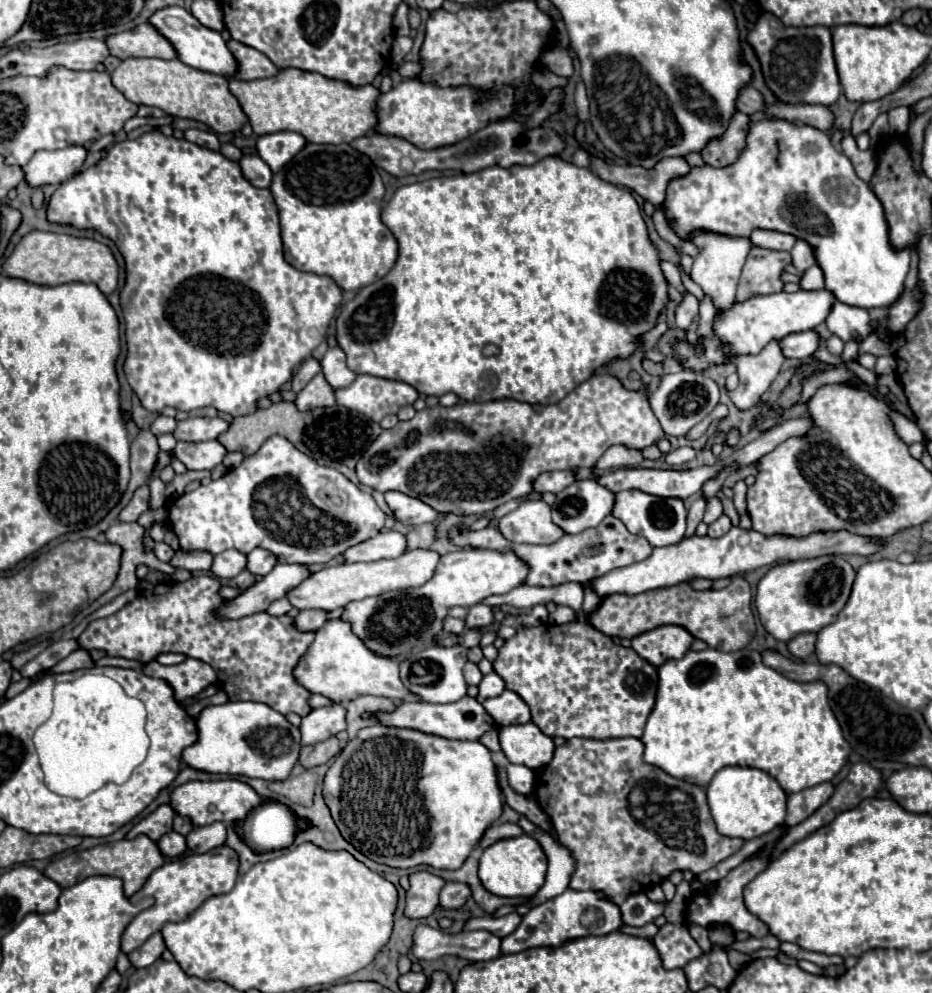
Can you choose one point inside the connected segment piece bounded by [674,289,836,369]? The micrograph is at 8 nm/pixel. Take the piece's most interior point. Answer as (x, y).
(747, 327)

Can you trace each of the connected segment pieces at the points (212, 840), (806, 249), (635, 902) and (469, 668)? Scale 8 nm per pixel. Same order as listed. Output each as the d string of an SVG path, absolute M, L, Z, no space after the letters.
M224 823L194 827L192 833L186 835L186 839L188 839L188 847L194 853L206 853L208 849L220 847L226 841L226 827L224 827Z
M798 239L794 249L790 251L792 255L792 263L798 271L806 271L808 267L812 267L816 263L816 257L814 257L814 249L810 243L806 243L804 239Z
M634 893L620 905L624 923L634 925L634 927L652 923L656 917L660 917L664 913L664 907L666 907L666 903L654 903L644 893Z
M466 663L464 665L464 677L466 677L466 683L468 685L478 685L480 683L480 679L482 679L482 673L480 673L480 669L478 669L478 665L476 663Z

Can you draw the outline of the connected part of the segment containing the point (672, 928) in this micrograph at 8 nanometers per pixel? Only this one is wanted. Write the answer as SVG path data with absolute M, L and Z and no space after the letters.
M666 923L654 936L653 944L660 951L666 969L684 967L686 963L702 955L702 949L698 947L698 943L694 941L684 924Z

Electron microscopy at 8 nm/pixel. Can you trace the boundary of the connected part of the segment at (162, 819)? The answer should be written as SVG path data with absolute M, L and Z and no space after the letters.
M160 805L154 813L150 813L140 823L136 823L126 837L134 839L136 835L144 833L152 841L158 841L164 833L168 833L172 829L172 821L174 821L174 809L170 805Z

